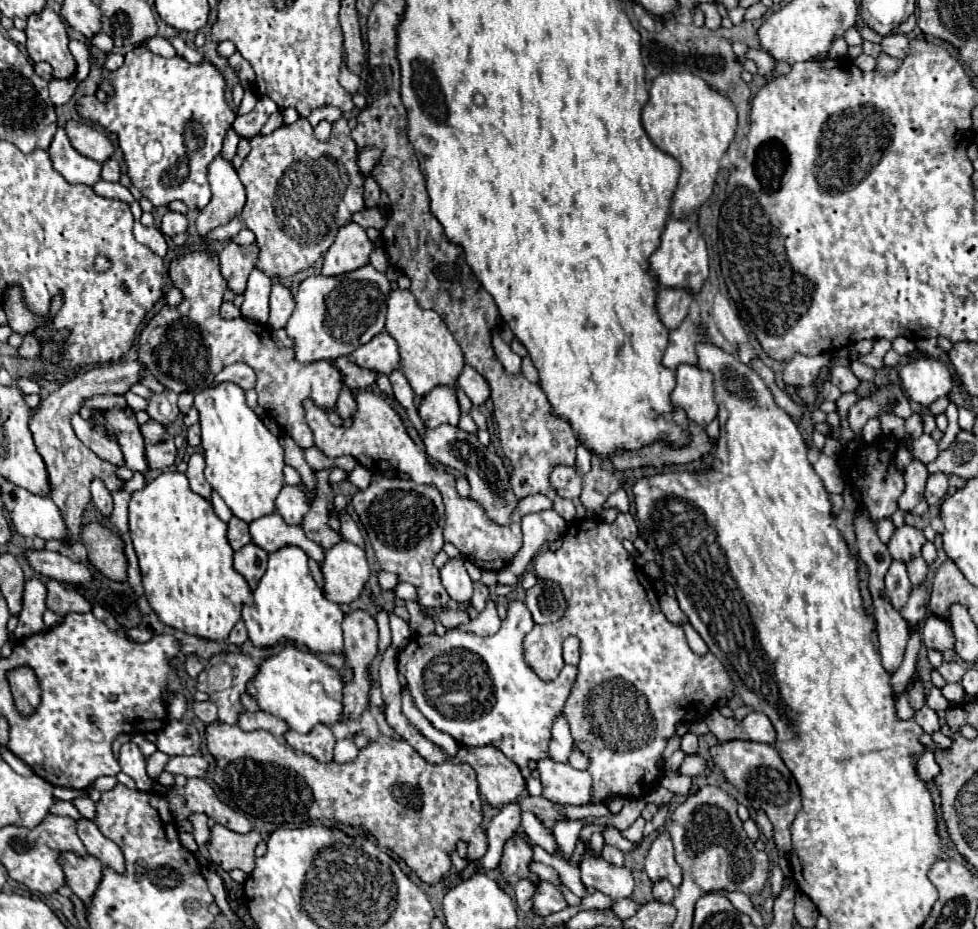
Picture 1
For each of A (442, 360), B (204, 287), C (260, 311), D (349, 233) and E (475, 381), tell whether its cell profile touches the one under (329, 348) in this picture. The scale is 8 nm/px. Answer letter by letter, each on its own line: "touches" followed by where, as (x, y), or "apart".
A: touches (385, 309)
B: touches (309, 362)
C: apart
D: touches (344, 272)
E: apart

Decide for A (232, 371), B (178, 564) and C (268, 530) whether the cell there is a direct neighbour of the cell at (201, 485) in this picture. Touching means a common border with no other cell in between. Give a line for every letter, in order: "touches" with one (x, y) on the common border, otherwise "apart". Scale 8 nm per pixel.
A: apart
B: touches (192, 489)
C: apart

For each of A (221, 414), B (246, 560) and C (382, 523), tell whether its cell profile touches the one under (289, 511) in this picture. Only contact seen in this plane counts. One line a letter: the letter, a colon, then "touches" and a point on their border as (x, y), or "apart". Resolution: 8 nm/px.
A: touches (276, 497)
B: apart
C: apart

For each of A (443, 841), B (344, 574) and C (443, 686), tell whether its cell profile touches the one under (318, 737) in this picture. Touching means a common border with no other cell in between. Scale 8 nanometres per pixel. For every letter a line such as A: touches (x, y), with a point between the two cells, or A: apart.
A: touches (305, 753)
B: apart
C: apart

